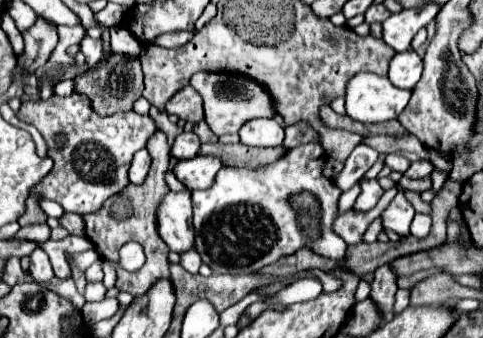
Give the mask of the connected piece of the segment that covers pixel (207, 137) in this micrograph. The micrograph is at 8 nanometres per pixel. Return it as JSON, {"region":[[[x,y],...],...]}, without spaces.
{"region":[[[205,121],[195,123],[195,129],[193,129],[193,131],[199,135],[199,139],[201,139],[203,143],[213,143],[213,141],[217,141],[217,135],[205,125]]]}

